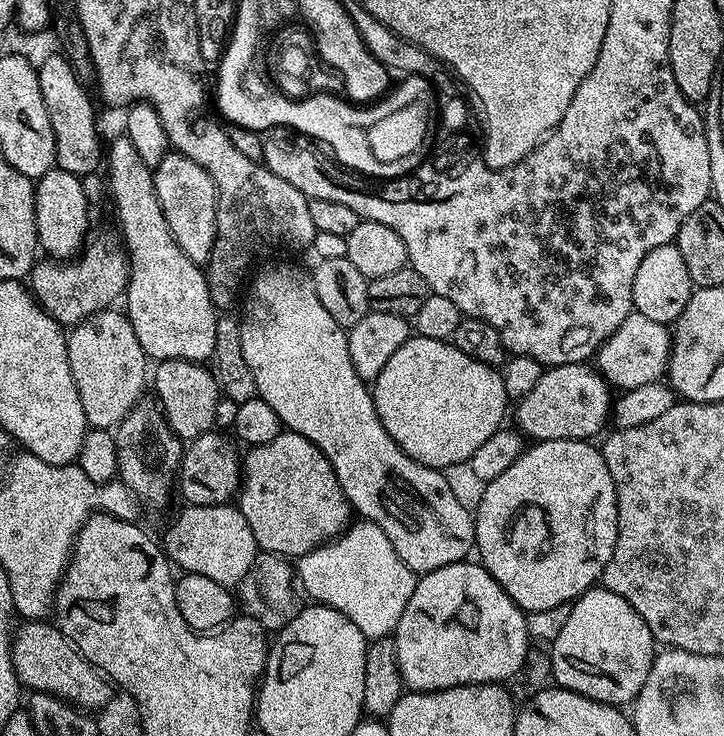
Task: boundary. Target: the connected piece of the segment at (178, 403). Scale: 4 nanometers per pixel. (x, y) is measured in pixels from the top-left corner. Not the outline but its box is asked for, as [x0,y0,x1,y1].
[150,360,222,442]

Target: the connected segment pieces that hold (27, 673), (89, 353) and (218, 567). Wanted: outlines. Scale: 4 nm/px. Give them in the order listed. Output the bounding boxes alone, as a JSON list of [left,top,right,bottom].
[[12,620,112,710],[67,311,150,429],[162,503,258,585]]

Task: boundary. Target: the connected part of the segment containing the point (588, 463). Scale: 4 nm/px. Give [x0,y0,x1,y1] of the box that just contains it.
[474,440,618,612]

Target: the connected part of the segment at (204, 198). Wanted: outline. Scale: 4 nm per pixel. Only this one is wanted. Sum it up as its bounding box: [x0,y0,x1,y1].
[152,150,216,265]

